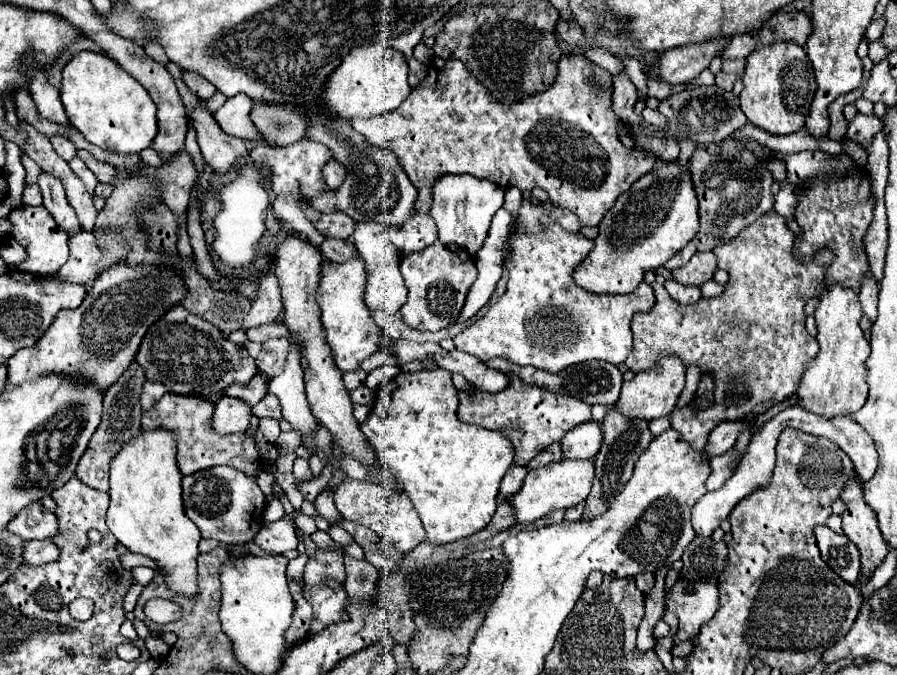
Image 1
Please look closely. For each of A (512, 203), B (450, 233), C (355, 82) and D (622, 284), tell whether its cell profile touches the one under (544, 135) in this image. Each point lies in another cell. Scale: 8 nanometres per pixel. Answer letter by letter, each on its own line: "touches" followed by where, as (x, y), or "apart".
A: touches (514, 186)
B: touches (458, 174)
C: touches (384, 112)
D: touches (626, 191)

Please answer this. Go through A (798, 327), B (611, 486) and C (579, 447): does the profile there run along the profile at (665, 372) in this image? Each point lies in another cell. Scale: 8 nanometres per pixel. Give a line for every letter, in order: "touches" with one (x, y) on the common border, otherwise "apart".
A: touches (661, 358)
B: touches (629, 418)
C: apart

